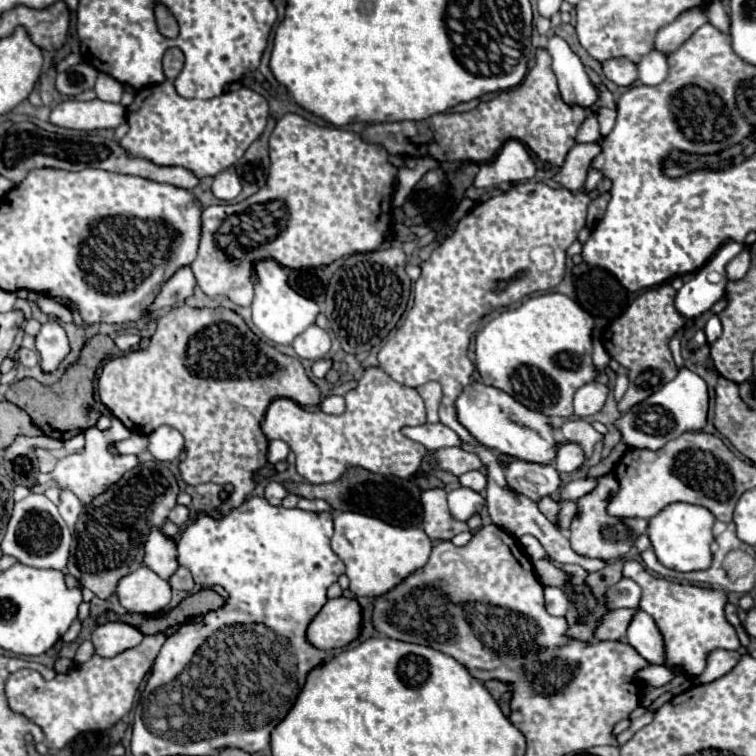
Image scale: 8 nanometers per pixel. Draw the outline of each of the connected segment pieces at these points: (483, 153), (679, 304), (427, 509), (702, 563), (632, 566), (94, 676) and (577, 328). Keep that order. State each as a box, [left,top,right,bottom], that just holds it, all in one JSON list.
[[361,51,591,165],[675,241,743,317],[423,489,469,541],[647,503,715,571],[623,561,739,675],[5,633,163,751],[475,293,605,419]]

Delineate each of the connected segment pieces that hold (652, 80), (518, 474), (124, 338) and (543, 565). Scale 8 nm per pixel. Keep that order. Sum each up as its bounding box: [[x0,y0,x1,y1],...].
[[639,51,667,85],[505,461,561,503],[115,333,141,351],[533,559,567,587]]

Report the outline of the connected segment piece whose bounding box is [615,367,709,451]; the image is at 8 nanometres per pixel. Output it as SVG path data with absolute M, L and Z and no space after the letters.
M681 369L673 381L669 381L663 389L635 405L631 411L623 413L615 427L619 429L623 443L631 449L661 449L667 441L679 437L685 431L701 431L707 423L707 407L709 407L709 395L707 395L707 383L693 371Z

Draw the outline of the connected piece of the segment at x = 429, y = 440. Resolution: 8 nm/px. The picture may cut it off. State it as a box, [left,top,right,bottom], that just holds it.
[403,421,461,451]

